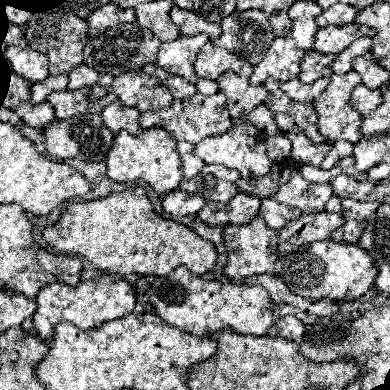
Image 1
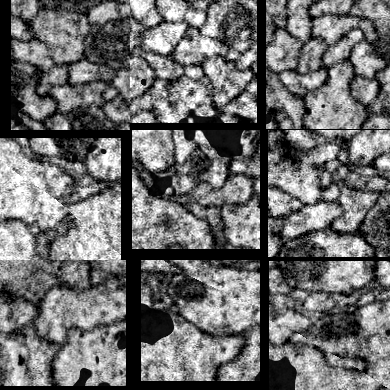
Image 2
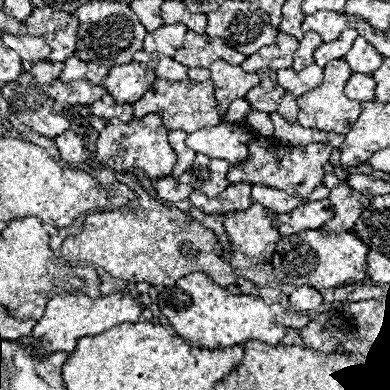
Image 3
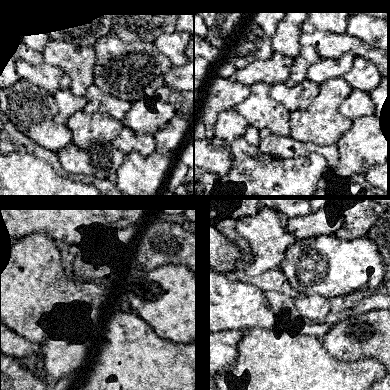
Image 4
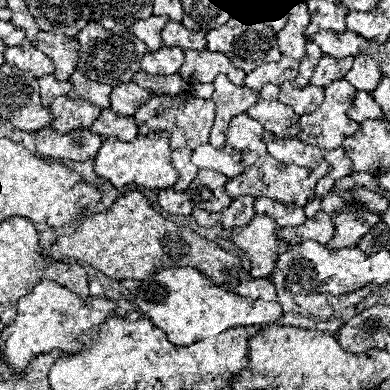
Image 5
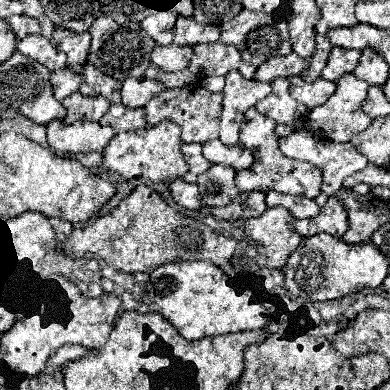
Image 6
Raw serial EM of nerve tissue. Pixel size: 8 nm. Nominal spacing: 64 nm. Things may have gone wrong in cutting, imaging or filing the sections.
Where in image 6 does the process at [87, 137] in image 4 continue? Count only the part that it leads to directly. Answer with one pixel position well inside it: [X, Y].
[89, 108]

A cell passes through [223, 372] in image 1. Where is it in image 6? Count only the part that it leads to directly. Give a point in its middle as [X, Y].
[297, 375]

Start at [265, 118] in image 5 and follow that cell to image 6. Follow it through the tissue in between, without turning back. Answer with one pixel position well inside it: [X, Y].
[278, 105]

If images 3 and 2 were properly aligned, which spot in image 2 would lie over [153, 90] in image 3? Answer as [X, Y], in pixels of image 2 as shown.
[150, 87]

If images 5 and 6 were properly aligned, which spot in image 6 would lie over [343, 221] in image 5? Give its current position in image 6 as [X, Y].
[353, 214]

